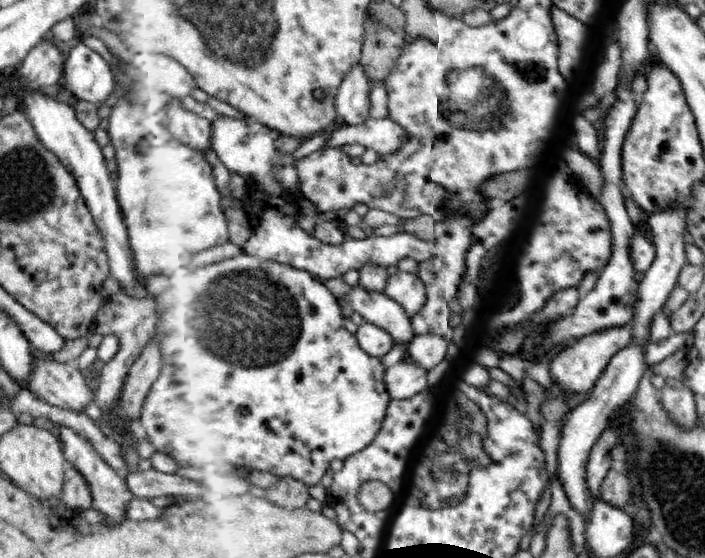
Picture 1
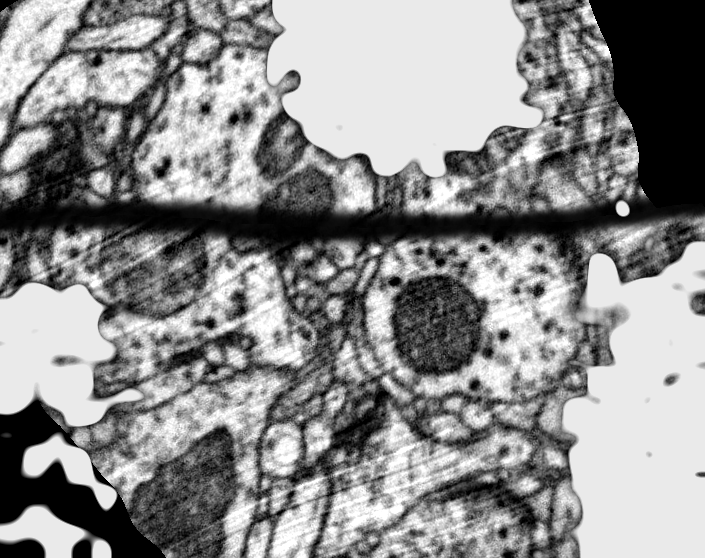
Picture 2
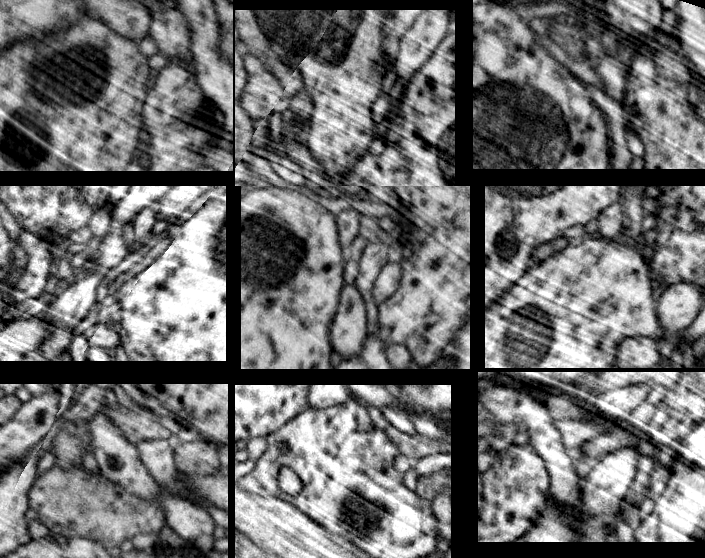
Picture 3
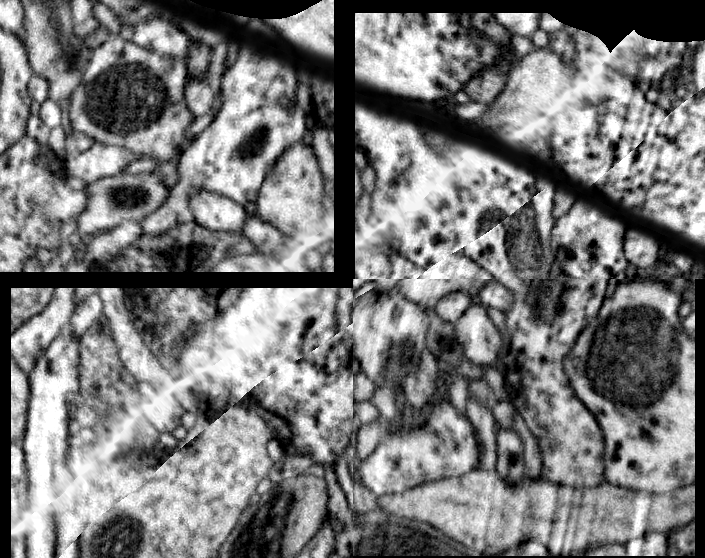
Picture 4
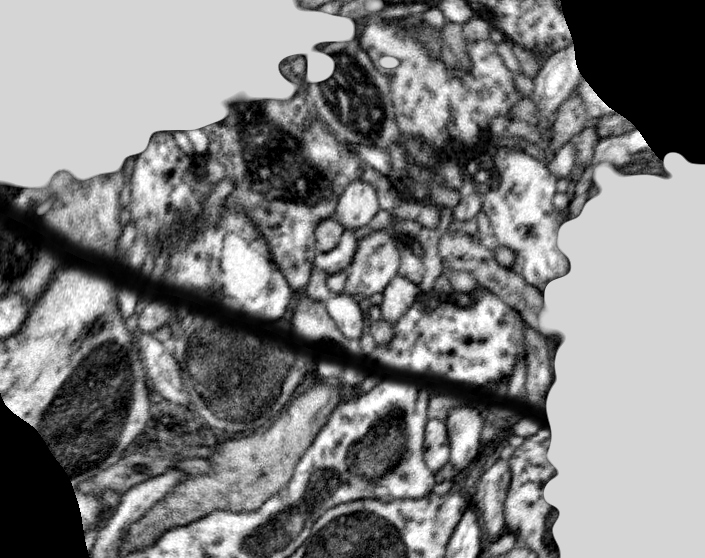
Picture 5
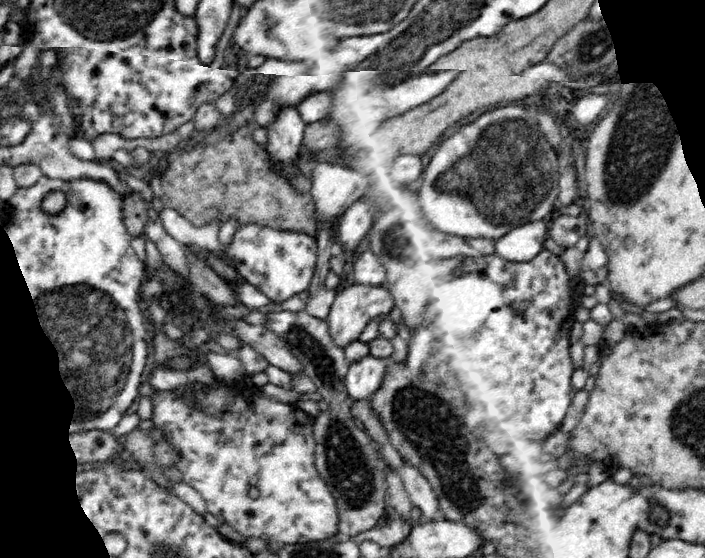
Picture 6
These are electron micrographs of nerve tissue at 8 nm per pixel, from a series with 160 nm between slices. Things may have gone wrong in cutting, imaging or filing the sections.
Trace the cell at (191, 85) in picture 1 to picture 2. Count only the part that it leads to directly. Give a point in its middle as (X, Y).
(254, 551)

